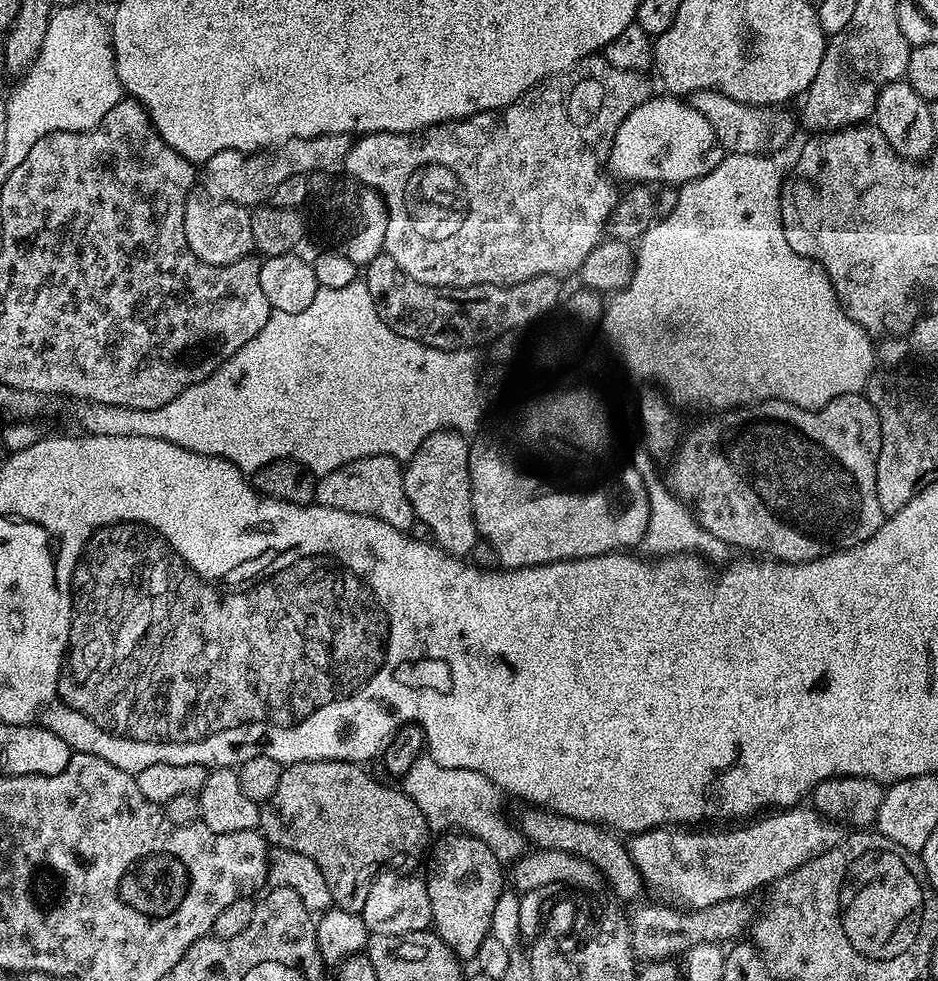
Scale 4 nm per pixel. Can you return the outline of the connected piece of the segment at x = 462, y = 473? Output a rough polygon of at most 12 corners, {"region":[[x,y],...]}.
{"region":[[426,438],[404,485],[435,547],[464,558],[478,539],[470,444]]}

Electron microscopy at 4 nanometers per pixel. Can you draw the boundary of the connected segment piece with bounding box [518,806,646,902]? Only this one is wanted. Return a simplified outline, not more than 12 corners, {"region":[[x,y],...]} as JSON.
{"region":[[528,806],[518,827],[529,845],[593,863],[621,901],[644,879],[619,835]]}

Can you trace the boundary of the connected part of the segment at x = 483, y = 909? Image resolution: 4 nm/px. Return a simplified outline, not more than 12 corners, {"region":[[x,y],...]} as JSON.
{"region":[[456,832],[424,876],[433,929],[462,960],[491,933],[502,861]]}

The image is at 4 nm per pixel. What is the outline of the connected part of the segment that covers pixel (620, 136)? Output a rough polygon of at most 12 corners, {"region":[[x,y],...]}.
{"region":[[668,94],[618,126],[606,168],[683,186],[720,167],[710,122]]}

